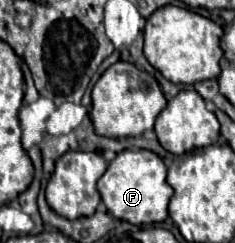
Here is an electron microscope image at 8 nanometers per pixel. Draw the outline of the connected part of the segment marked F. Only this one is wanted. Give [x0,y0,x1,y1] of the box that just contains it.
[97,150,173,224]

